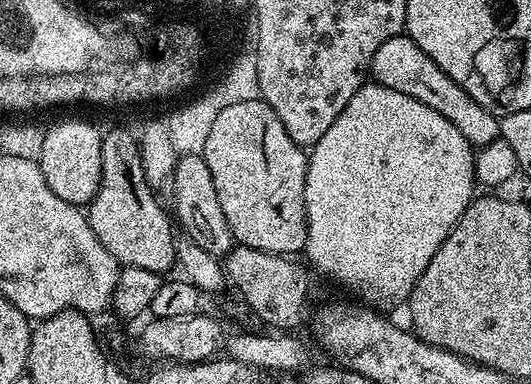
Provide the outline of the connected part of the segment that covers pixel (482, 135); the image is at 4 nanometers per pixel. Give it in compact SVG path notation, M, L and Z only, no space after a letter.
M405 33L388 37L388 41L384 41L384 45L376 49L376 53L372 53L368 75L373 82L388 89L396 89L400 93L408 93L408 97L424 101L428 109L436 109L441 115L448 117L448 121L452 121L452 125L460 129L462 136L475 149L487 146L500 137L499 116L484 109L480 101L468 97L468 93L464 93L464 89L460 89L460 85L456 85L456 81L452 81L452 77L448 77L448 73L444 73L444 69L440 69L440 65L436 65L436 61L432 61L432 57L428 57L428 53L424 53L424 49L420 49L420 45L416 45L416 41L412 41Z

